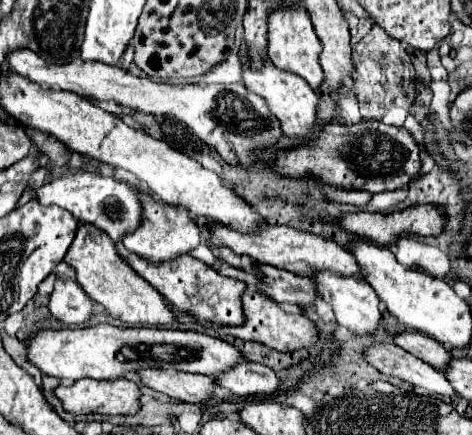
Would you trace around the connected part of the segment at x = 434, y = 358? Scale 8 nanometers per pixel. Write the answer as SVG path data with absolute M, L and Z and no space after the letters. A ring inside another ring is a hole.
M401 332L393 340L397 346L411 352L413 356L419 356L423 362L435 366L437 370L445 370L445 366L449 366L453 358L451 350L447 350L441 342L435 342L429 336L417 332Z

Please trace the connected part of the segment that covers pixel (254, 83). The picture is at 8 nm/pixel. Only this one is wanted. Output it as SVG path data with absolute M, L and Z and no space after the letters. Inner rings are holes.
M243 54L243 80L245 80L245 86L251 92L255 92L255 94L259 94L261 98L267 100L267 104L271 108L271 114L277 116L283 122L285 136L289 136L289 138L307 138L309 134L313 134L315 122L317 122L319 96L311 90L311 86L303 78L275 68L269 58L265 58L263 70L251 70L249 62L247 62L247 54Z

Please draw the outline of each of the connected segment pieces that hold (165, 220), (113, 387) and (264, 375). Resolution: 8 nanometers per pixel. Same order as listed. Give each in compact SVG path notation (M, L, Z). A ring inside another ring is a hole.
M145 194L145 198L141 198L145 204L145 214L143 214L143 222L141 226L135 230L135 234L127 236L123 240L125 248L139 254L141 258L145 258L147 262L169 262L171 258L177 258L179 254L189 254L191 250L195 250L199 246L201 234L199 234L199 226L195 224L195 218L187 212L187 210L177 210L173 206L167 204L159 204L153 198L149 198Z
M81 378L73 386L55 388L65 410L73 414L137 414L141 410L141 390L133 380L91 380Z
M241 362L239 366L221 374L217 378L217 384L239 396L257 396L257 394L273 396L275 392L279 392L283 382L265 364Z

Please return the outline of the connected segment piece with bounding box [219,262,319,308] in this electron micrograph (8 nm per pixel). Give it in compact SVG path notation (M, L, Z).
M223 262L221 268L219 268L219 274L237 278L237 280L245 282L247 286L257 286L261 292L265 292L275 302L299 304L299 306L309 308L319 298L319 292L317 292L313 278L299 278L293 272L279 270L279 268L273 268L273 266L259 266L259 268L261 268L263 278L255 278L253 274L241 272L241 270Z

